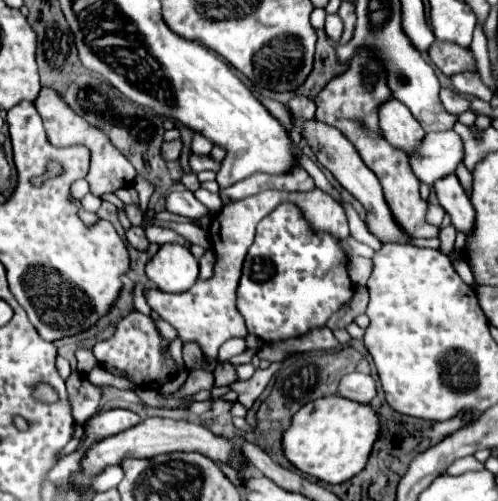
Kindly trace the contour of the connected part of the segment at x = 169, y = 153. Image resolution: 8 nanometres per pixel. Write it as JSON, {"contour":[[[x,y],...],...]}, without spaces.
{"contour":[[[180,140],[164,142],[164,144],[162,144],[162,158],[164,158],[166,162],[170,162],[170,160],[178,160],[178,156],[180,156],[180,148],[182,148],[182,142],[180,142]]]}

